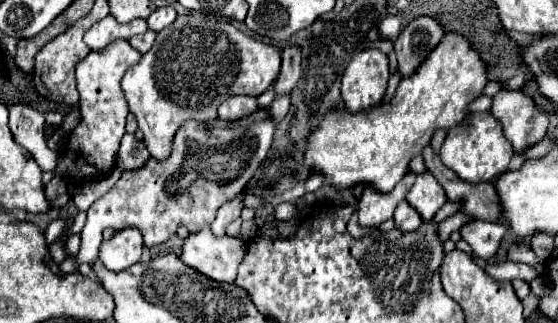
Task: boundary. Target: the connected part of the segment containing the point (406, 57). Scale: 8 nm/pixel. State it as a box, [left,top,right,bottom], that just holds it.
[395,17,445,77]

